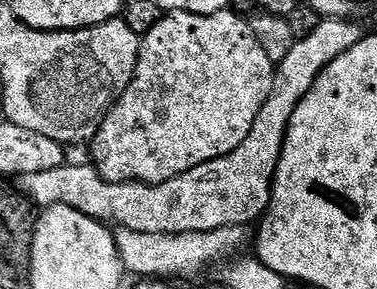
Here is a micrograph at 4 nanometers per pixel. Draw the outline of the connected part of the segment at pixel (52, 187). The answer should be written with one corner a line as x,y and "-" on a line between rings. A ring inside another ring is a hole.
329,18
320,21
309,36
295,41
293,48
289,48
289,56
276,65
273,92
269,92
269,100
265,100
261,112
257,112
257,120
253,120
249,136
245,136
245,140
241,140
241,144
225,156
209,160
156,186
144,182
106,182
95,171
94,165
64,164
49,168
49,172
18,175
18,189
36,207
68,206
120,230
146,234
192,234
230,226
250,227
250,222
255,224
262,219
271,202
271,185
283,151
289,120
293,120
297,104
301,104
309,88
313,88
317,76
321,76
329,63
337,60
341,52
349,52
349,48
359,42
361,31
353,23
351,20

